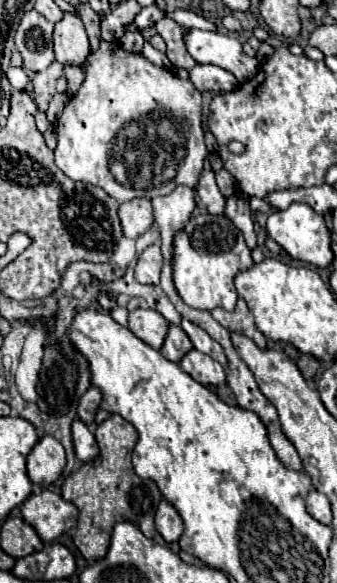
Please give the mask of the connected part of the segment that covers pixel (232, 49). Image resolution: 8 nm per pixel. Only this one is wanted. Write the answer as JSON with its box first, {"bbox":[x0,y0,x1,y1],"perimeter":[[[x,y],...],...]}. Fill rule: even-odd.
{"bbox":[184,30,258,84],"perimeter":[[[186,30],[184,32],[184,44],[188,54],[198,64],[214,64],[220,66],[236,76],[236,80],[242,84],[244,80],[252,80],[258,74],[258,60],[250,58],[244,50],[238,38],[212,32],[212,30]]]}

